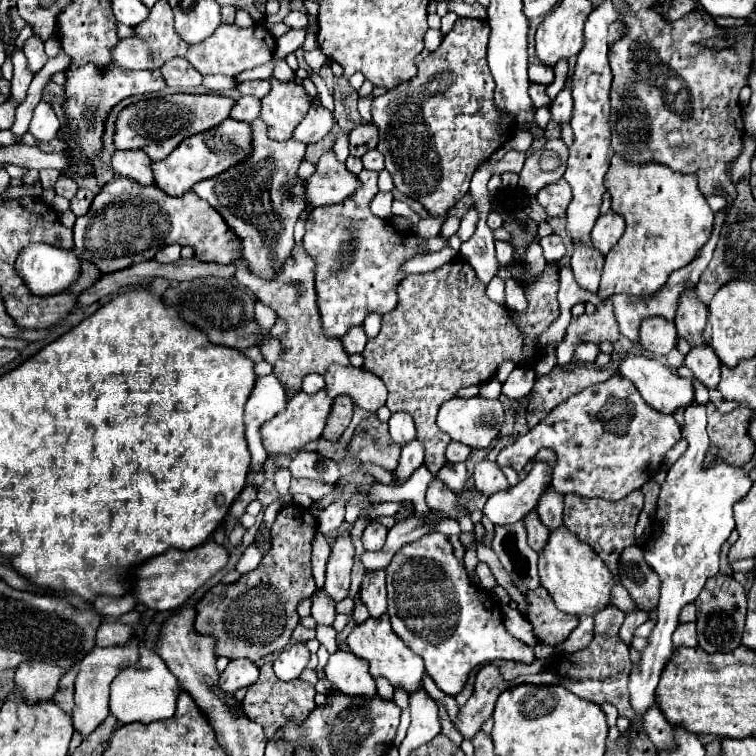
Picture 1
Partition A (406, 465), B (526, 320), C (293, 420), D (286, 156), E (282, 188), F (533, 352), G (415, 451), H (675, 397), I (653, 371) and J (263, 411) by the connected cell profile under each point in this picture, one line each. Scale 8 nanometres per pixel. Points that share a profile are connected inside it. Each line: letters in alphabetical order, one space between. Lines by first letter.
A G
B F
C
D E
H I
J

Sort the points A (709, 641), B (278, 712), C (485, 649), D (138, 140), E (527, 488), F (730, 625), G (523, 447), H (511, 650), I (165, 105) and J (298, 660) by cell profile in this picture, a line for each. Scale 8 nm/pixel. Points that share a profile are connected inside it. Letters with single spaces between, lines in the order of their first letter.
A F
B
C H
D I
E
G
J

